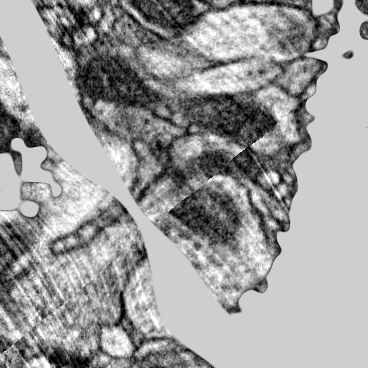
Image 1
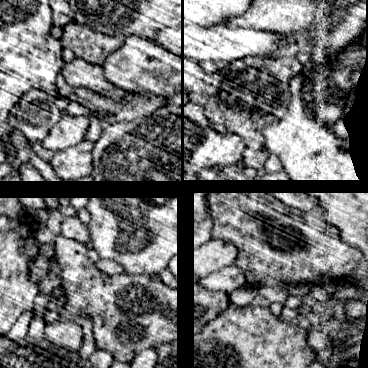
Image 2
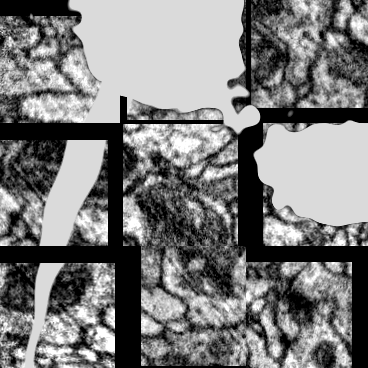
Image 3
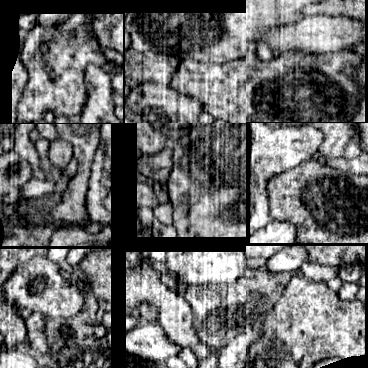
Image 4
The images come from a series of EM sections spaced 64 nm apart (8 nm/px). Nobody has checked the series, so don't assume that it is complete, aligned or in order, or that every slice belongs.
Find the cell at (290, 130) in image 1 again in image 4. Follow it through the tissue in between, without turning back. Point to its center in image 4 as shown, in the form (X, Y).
(167, 113)

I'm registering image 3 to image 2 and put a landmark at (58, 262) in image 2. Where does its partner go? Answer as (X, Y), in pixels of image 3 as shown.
(257, 332)

